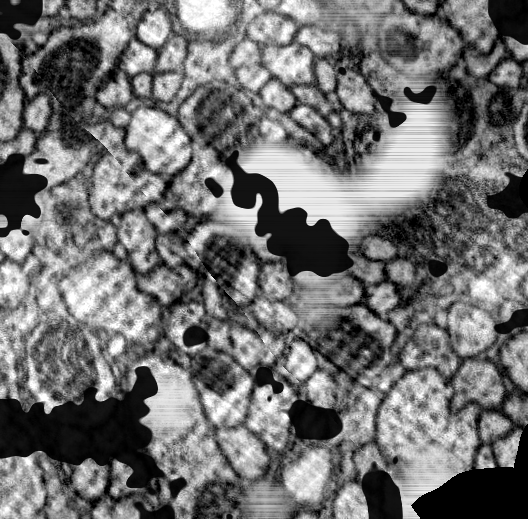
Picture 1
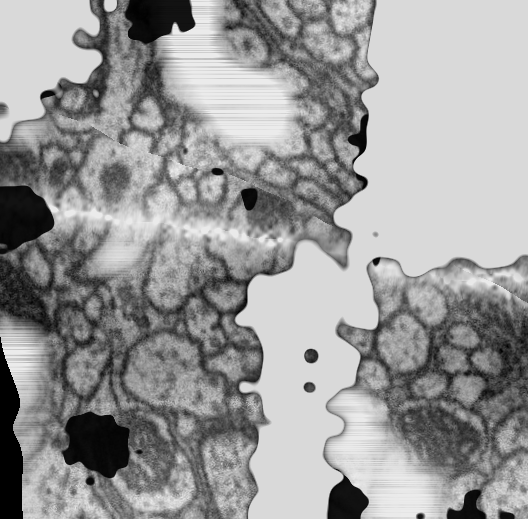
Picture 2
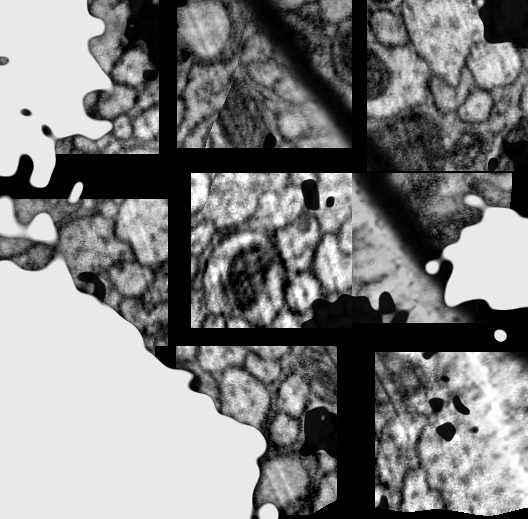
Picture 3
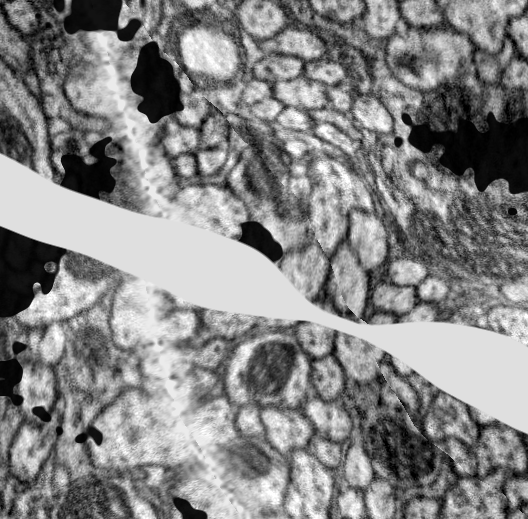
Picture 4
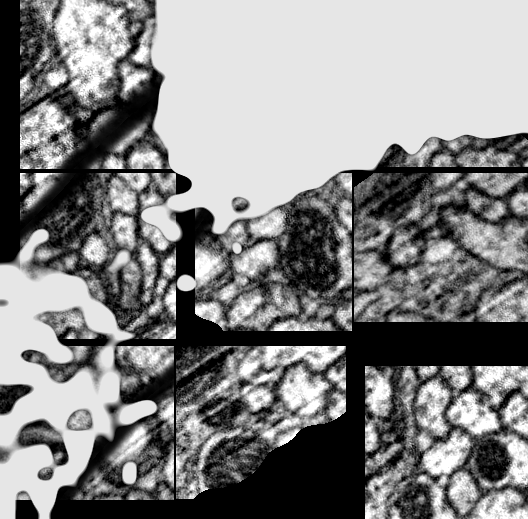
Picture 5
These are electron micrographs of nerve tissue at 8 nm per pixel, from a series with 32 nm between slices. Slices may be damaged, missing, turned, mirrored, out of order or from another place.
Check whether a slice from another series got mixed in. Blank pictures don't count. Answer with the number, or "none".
none

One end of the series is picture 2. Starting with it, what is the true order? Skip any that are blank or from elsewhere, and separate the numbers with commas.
2, 3, 5, 1, 4

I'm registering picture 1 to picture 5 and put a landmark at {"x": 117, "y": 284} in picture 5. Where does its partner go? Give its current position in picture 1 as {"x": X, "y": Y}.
{"x": 308, "y": 134}

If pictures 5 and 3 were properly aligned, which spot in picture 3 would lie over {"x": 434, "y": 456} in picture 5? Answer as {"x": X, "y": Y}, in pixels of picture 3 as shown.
{"x": 333, "y": 8}

